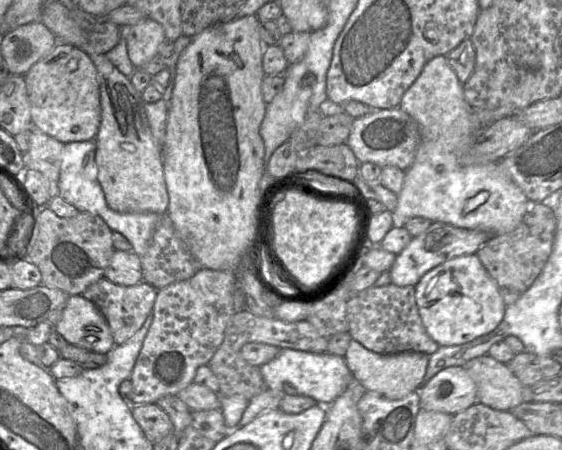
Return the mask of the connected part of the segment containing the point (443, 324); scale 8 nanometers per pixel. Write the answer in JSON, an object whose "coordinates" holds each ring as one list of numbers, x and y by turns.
{"coordinates":[[476,254,452,258,425,273,415,285,415,300,427,333,440,347,465,344,490,333,506,310,497,284]]}

